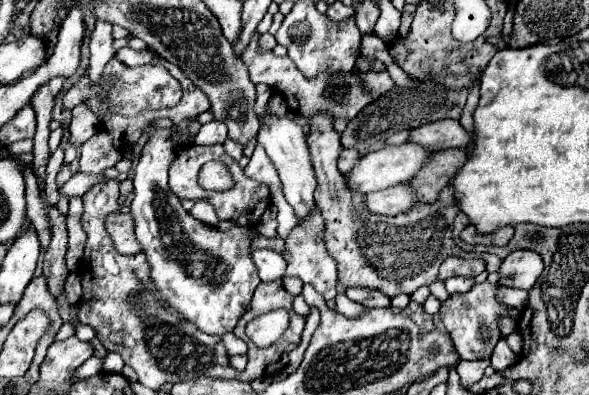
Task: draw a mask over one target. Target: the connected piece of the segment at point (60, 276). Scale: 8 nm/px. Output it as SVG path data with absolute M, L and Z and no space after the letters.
M48 208L50 224L52 224L52 242L44 252L44 276L48 280L48 290L54 298L62 294L64 280L68 276L66 268L66 244L68 244L68 230L66 230L66 216L62 216L56 208Z

